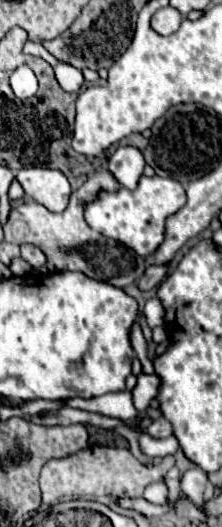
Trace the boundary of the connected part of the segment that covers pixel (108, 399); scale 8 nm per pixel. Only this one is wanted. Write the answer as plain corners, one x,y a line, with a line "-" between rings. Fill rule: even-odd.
123,390
123,392
113,392
113,394
103,394
99,398
73,398
67,400
67,404
71,408
81,408
81,410
89,410
89,412
101,412
113,418
121,418
125,424
133,426
135,424
135,408
131,402
131,392

